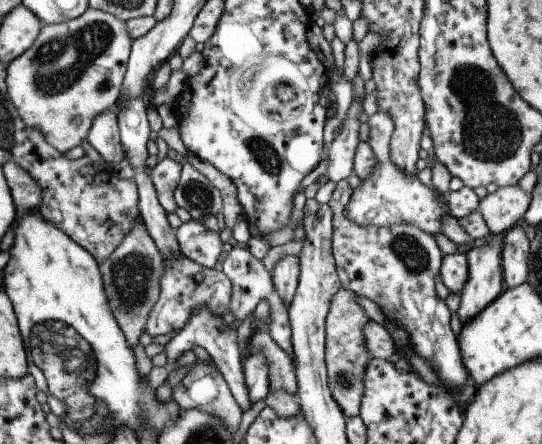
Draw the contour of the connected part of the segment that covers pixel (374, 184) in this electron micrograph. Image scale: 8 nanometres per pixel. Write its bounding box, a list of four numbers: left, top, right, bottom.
[344,110,449,236]

